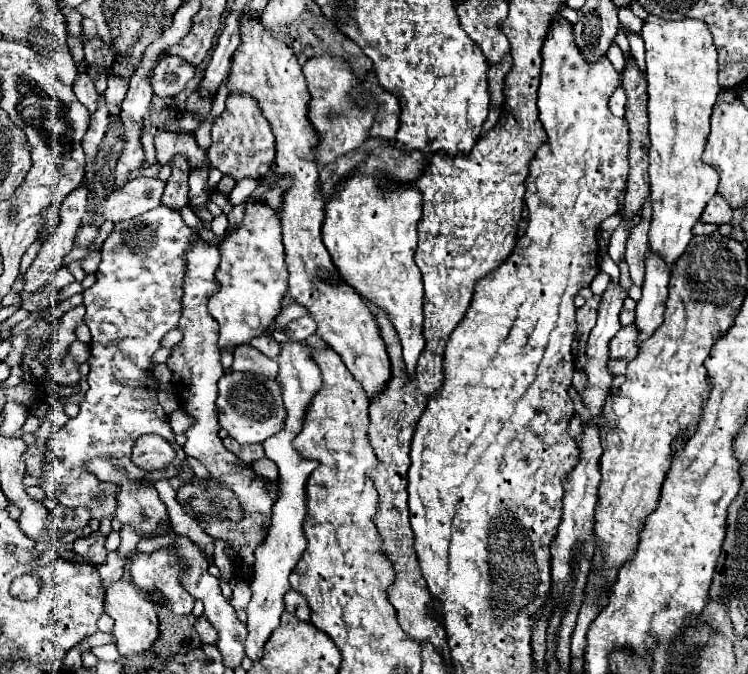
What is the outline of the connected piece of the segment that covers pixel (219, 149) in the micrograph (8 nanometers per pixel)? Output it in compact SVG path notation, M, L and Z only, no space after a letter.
M229 95L227 107L221 117L213 123L213 143L207 151L211 167L219 169L223 175L233 177L235 181L251 177L263 179L269 173L269 167L275 159L275 137L271 133L269 121L263 117L261 109L249 95Z

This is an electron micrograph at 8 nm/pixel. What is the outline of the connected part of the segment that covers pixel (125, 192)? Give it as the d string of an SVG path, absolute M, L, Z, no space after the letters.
M133 179L127 181L121 189L109 193L93 211L95 221L125 221L133 219L149 209L155 209L161 205L161 195L163 195L165 183L159 179Z

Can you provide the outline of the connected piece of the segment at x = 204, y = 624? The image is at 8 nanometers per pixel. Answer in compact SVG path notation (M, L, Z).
M199 617L199 619L195 621L195 629L197 629L199 637L201 637L201 645L215 645L215 643L217 643L217 633L215 633L215 629L209 625L207 619Z

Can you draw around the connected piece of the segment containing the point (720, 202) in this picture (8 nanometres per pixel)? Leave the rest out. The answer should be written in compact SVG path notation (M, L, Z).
M715 195L707 207L701 213L701 223L713 223L713 225L721 225L721 223L729 223L731 221L731 207L727 205L727 201L721 195Z

